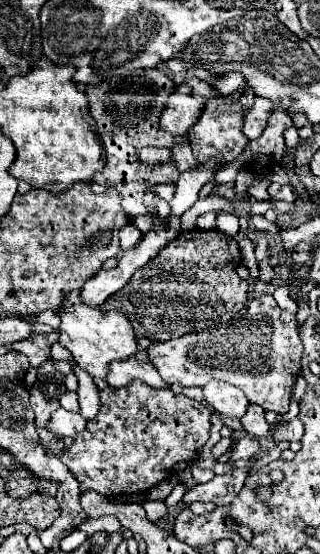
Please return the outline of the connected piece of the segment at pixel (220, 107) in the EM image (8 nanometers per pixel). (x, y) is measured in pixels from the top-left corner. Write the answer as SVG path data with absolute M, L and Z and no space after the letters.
M223 97L207 99L207 107L205 107L203 115L199 117L199 121L189 131L191 149L193 149L193 155L197 157L197 161L203 163L209 157L219 157L219 159L223 159L221 165L227 165L233 159L237 159L249 143L249 139L241 133L241 127L243 127L243 109L239 103L229 105L229 103L225 103Z

